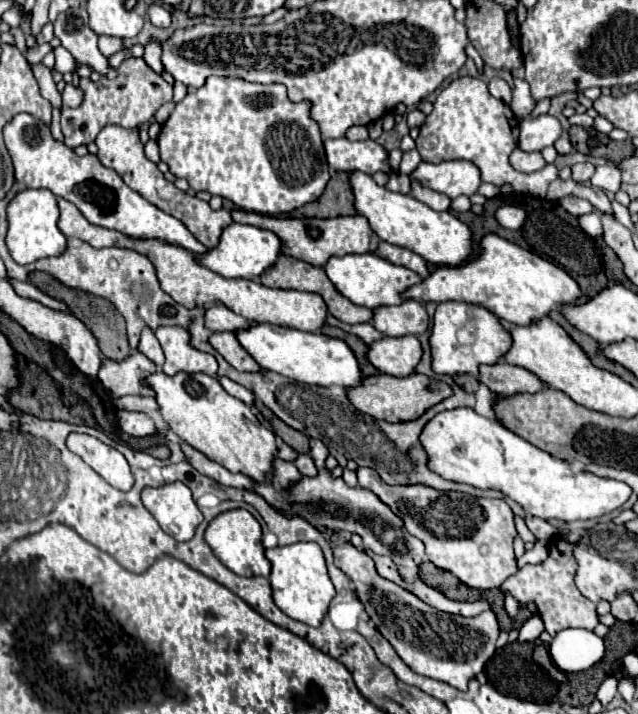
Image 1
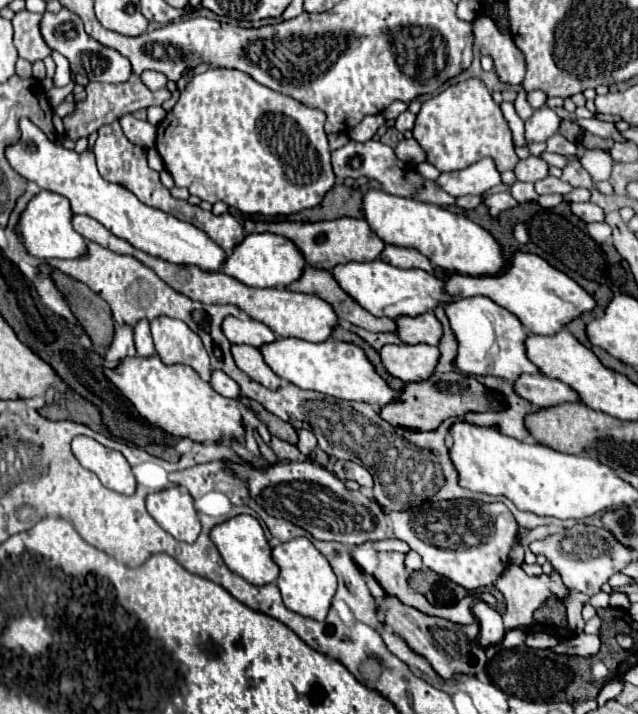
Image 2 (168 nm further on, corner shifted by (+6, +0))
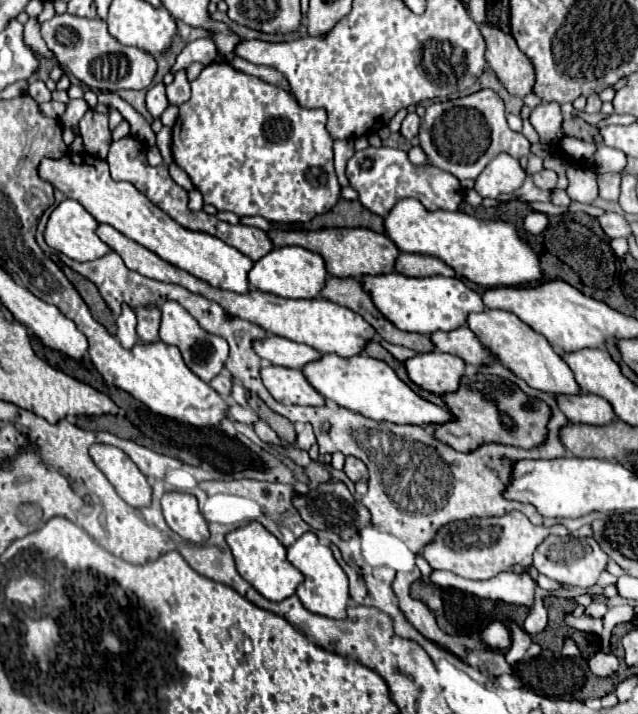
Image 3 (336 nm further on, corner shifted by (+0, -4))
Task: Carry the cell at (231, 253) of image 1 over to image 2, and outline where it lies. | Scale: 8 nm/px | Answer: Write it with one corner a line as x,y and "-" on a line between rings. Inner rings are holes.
247,234
235,248
227,254
223,262
223,272
231,278
237,278
245,286
251,288
273,288
273,286
289,286
301,276
305,260
295,244
277,234

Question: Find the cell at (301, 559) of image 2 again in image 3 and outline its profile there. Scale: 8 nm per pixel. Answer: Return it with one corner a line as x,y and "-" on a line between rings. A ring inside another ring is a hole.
307,532
295,540
293,546
287,548
289,562
299,568
305,576
305,582
297,586
297,596
303,606
315,614
329,616
329,618
347,618
347,602
349,602
349,578
345,570
333,556
333,550
319,542
315,532

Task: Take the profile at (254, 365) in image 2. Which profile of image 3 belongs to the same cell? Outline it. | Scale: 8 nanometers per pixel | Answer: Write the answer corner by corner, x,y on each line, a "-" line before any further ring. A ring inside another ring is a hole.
269,366
261,370
263,384
281,404
301,404
301,406
325,406
327,400
307,382
303,372
291,368

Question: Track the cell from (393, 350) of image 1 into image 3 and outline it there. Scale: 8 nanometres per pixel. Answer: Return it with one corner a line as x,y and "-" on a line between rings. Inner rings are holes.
433,350
429,354
419,354
405,362
409,378
427,392
451,394
459,388
465,374
465,362
457,356

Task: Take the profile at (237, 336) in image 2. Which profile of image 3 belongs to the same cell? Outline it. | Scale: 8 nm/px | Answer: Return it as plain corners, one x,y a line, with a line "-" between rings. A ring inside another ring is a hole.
269,334
265,340
257,342
255,352
275,366
299,368
299,370
309,362
321,360
321,354
315,348
311,348
307,344
291,342
287,338
279,338
273,334

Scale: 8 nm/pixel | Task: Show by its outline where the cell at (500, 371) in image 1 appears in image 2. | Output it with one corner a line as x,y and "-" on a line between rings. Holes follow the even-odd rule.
521,374
513,382
513,388
523,400
531,402
533,408
545,408
577,400
577,394
571,388
543,374

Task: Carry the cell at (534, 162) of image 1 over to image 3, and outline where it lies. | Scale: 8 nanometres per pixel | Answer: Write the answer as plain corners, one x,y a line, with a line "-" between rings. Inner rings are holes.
541,170
539,174
535,174
533,182
535,182
535,186
539,186
541,190
555,190
557,174
555,174
553,170

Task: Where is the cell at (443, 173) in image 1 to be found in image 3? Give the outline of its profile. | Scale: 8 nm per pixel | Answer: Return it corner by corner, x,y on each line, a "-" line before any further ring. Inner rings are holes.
509,154
495,156
475,180
475,190
483,198
497,198
505,192
515,192
525,180
525,170
519,160

